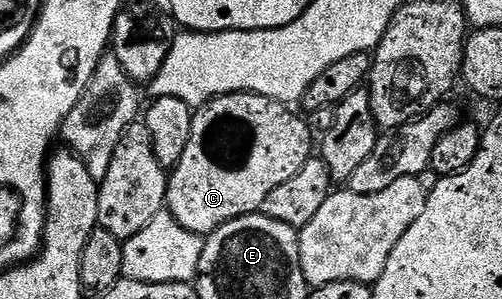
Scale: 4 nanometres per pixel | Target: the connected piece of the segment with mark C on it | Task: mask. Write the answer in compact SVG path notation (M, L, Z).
M248 91L222 95L203 104L194 112L193 133L189 133L185 154L181 161L177 161L167 180L166 210L177 217L185 229L204 237L237 217L256 214L262 208L265 197L269 197L277 185L285 185L285 181L294 177L301 165L313 157L311 124L296 111L286 103Z

